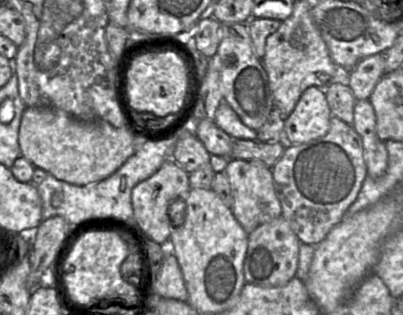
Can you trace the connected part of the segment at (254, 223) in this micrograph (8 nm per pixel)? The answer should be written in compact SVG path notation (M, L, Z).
M229 159L224 173L232 191L232 213L247 234L259 225L282 216L282 207L275 192L271 168L260 162Z

